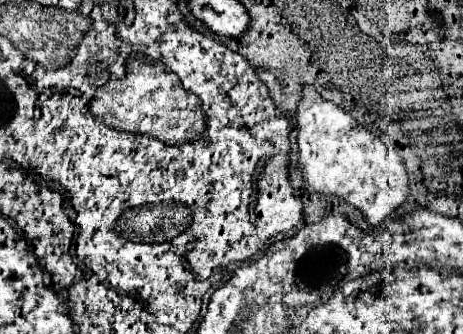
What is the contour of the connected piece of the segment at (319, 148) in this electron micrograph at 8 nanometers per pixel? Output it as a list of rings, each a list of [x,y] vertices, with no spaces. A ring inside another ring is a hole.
[[[302,85],[302,97],[300,97],[300,101],[298,101],[298,111],[296,111],[296,127],[298,127],[298,145],[300,145],[300,153],[298,153],[298,167],[300,167],[300,171],[302,171],[302,181],[304,181],[304,191],[306,193],[318,193],[318,195],[326,195],[326,197],[338,197],[338,199],[344,199],[346,203],[350,203],[352,207],[356,207],[358,211],[362,211],[362,215],[364,215],[364,221],[370,225],[370,229],[378,229],[380,227],[380,223],[386,219],[386,215],[392,211],[392,209],[396,209],[396,207],[400,207],[404,201],[406,201],[406,197],[408,197],[408,193],[410,193],[410,187],[408,187],[408,171],[406,171],[406,167],[404,167],[404,161],[402,161],[402,157],[398,155],[398,151],[396,149],[392,149],[392,147],[388,147],[388,145],[384,145],[376,135],[372,135],[370,131],[366,131],[366,127],[362,127],[350,113],[346,113],[344,109],[340,109],[336,103],[332,103],[332,101],[326,101],[314,87],[310,87],[310,85]]]

